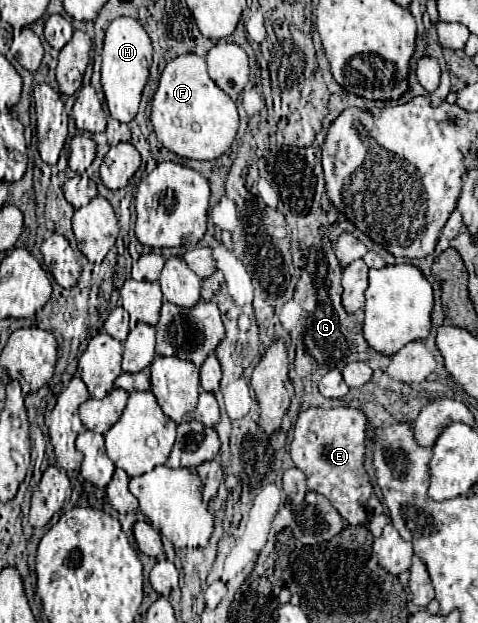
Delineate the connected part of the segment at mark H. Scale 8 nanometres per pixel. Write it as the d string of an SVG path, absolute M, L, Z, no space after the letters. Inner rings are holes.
M121 16L115 18L105 30L105 42L101 52L101 84L111 116L119 122L131 122L139 110L141 92L145 88L151 66L151 40L139 20Z

